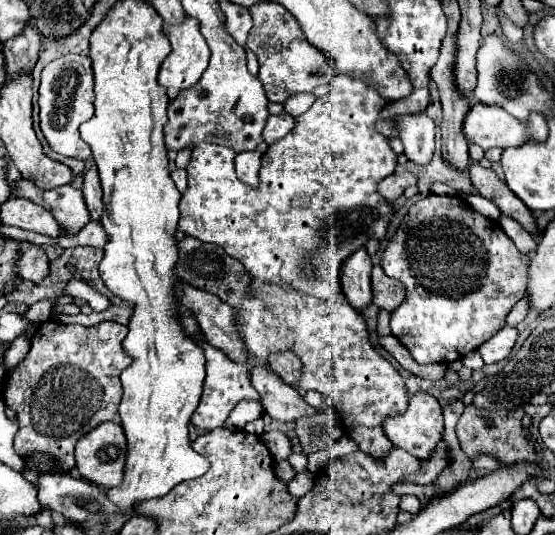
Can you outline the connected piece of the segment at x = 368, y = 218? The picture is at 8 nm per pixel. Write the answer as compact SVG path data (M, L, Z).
M347 75L331 79L331 91L319 97L309 111L295 119L295 127L262 155L259 171L261 187L251 189L235 175L235 155L229 147L199 143L187 165L189 187L181 195L179 227L191 237L223 247L233 259L239 259L253 279L255 297L245 299L237 309L243 335L249 339L257 361L267 361L271 351L293 349L303 361L299 389L321 391L327 401L343 413L349 435L363 453L375 459L385 457L393 443L385 437L381 423L387 417L401 415L407 407L407 389L401 375L369 343L363 317L347 303L339 285L341 263L357 251L369 237L381 239L391 221L393 209L377 195L377 183L391 175L397 157L387 139L373 129L379 109L387 101L363 81Z

